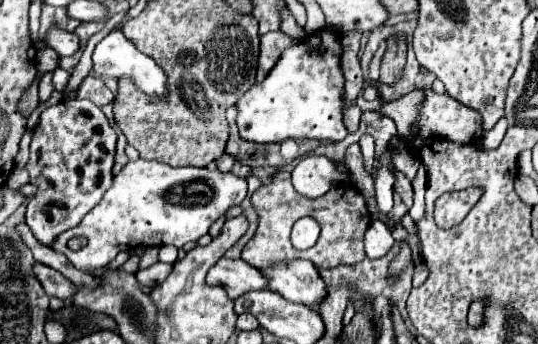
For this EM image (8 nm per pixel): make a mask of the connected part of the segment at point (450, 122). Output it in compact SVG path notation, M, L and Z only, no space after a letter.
M426 91L422 113L416 121L416 131L422 135L442 135L452 141L478 141L482 137L482 115L452 99L450 95L436 95Z

